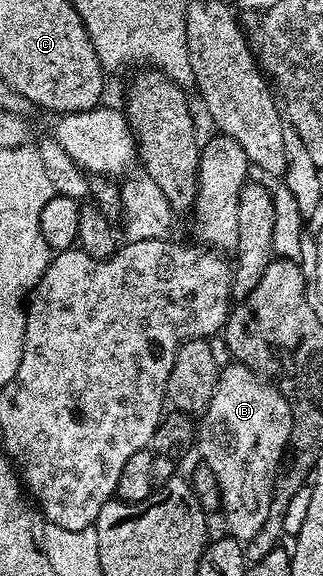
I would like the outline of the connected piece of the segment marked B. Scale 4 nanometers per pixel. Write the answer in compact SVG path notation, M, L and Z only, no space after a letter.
M229 363L220 370L213 401L198 420L197 452L219 482L230 538L246 541L257 536L269 515L275 477L291 441L291 400L251 366Z

